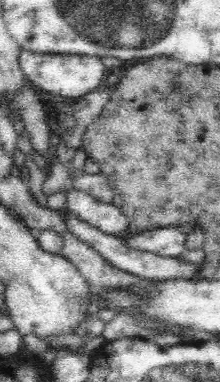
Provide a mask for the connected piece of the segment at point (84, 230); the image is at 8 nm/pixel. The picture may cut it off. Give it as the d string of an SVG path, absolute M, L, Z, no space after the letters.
M72 212L63 215L63 219L65 219L69 232L72 232L77 239L88 243L93 249L96 249L96 252L100 253L100 256L105 261L108 261L108 264L114 265L118 269L123 269L124 272L136 275L137 277L142 277L144 280L194 279L199 273L200 267L202 267L200 263L190 263L190 261L179 259L179 257L160 257L152 253L134 250L126 246L124 237L118 238L116 236L107 235L107 233L102 233L102 231L99 231L96 227L92 227L88 225L88 223L80 220L78 215L72 214Z

